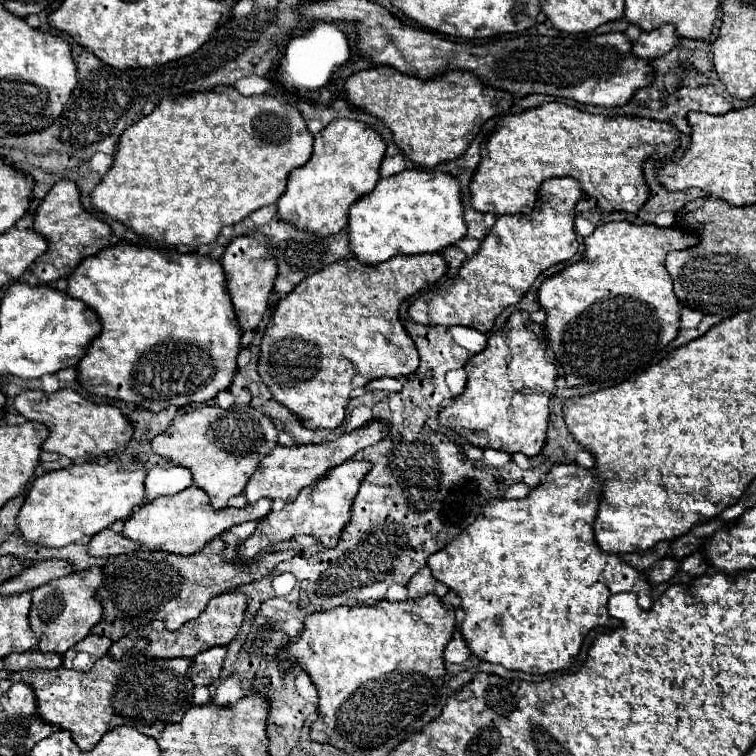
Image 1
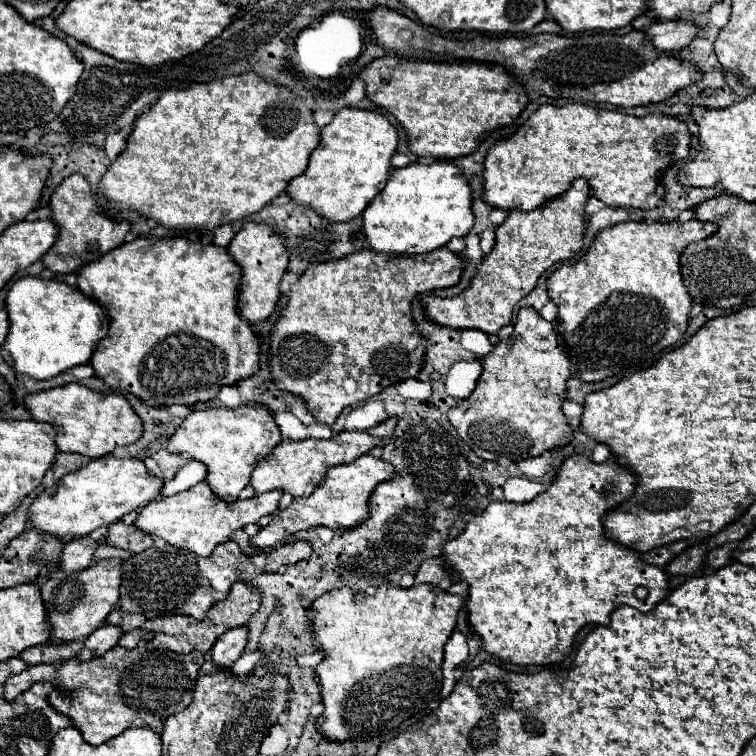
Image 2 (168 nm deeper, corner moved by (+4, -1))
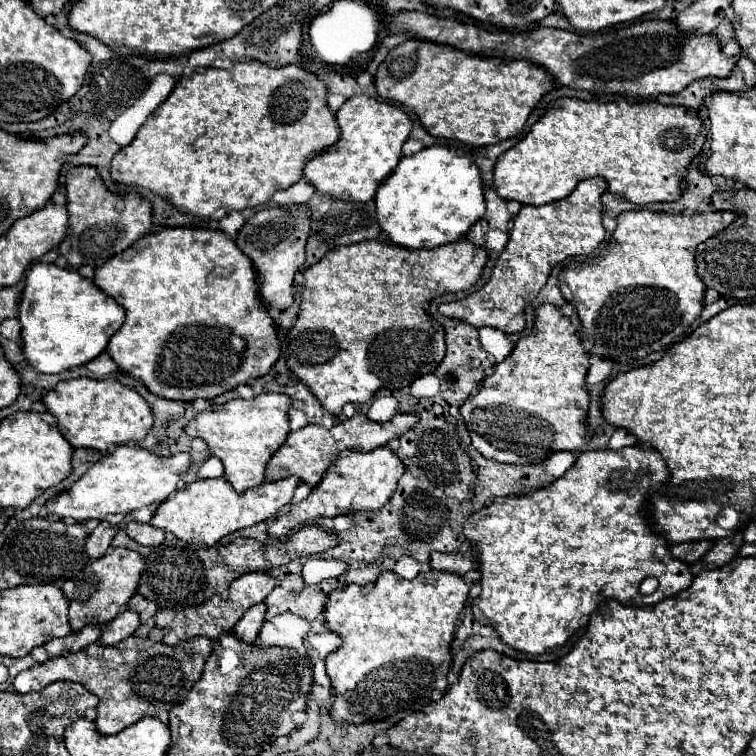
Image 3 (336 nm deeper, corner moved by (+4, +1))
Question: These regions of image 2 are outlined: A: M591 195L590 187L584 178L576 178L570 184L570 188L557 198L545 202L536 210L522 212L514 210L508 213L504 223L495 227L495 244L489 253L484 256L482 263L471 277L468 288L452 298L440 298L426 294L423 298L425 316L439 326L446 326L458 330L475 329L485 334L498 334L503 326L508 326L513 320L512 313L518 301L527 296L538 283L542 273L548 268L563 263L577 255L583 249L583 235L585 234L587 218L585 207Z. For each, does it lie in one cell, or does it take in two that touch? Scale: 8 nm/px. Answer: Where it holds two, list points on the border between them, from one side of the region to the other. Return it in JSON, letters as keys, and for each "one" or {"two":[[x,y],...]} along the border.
{"A":"one"}

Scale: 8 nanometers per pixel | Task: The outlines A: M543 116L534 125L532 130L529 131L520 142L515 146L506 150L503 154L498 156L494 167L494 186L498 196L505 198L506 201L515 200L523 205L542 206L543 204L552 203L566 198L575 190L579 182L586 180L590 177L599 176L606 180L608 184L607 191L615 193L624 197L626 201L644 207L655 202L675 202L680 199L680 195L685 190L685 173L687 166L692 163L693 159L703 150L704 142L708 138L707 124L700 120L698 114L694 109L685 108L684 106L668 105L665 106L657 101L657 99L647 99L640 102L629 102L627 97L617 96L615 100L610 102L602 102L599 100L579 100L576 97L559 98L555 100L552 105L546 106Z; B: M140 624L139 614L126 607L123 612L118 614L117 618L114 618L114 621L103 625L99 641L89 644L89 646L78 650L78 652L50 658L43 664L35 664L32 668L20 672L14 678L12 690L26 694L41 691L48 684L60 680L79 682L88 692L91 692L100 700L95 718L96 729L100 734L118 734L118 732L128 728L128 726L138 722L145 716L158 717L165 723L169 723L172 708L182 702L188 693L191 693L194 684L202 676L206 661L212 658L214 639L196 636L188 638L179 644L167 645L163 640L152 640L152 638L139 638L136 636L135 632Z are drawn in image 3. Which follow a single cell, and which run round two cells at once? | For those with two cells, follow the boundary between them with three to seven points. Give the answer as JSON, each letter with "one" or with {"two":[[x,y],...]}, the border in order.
{"A":"one","B":{"two":[[134,635],[125,637],[113,645],[103,645],[98,642]]}}

